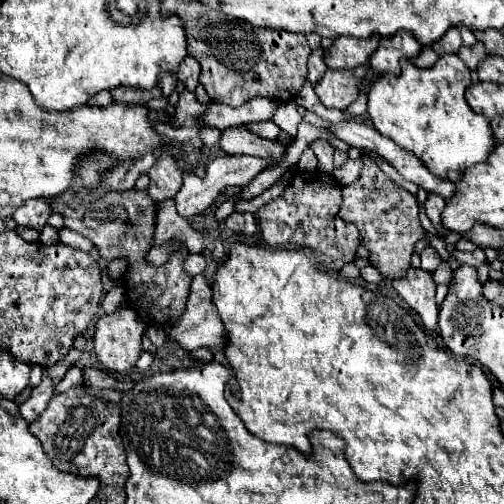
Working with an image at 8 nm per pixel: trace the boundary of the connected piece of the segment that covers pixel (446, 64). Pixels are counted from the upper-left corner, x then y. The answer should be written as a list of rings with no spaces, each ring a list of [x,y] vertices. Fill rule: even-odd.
[[[443,55],[429,69],[421,69],[407,59],[401,59],[401,75],[379,73],[367,93],[367,113],[373,127],[395,141],[399,147],[415,153],[433,175],[461,181],[461,175],[471,165],[487,161],[495,147],[489,119],[477,115],[465,103],[465,87],[471,85],[471,71],[457,55]]]

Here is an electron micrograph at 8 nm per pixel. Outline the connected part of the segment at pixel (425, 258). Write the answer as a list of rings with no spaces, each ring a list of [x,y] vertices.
[[[431,245],[421,251],[421,269],[433,273],[439,263],[441,263],[441,257],[439,257],[439,253]]]

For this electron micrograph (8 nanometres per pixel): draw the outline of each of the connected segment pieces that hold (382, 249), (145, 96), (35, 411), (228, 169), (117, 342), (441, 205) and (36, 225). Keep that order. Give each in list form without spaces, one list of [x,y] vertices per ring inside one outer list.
[[[361,155],[359,159],[363,163],[361,175],[355,183],[343,187],[343,203],[339,213],[345,221],[353,221],[357,225],[363,245],[371,251],[369,259],[375,267],[379,267],[383,277],[399,279],[411,267],[413,245],[423,239],[423,227],[417,219],[417,197],[385,177],[369,155]]]
[[[119,87],[111,91],[113,101],[123,105],[147,105],[147,101],[161,97],[161,87],[153,87],[149,91],[145,89],[133,89],[133,87]]]
[[[49,367],[43,369],[43,379],[41,383],[33,389],[31,397],[21,405],[21,415],[27,421],[35,421],[39,417],[39,413],[47,407],[49,399],[55,395],[55,381],[49,377]]]
[[[227,155],[227,157],[217,157],[215,161],[211,161],[207,165],[207,175],[203,179],[199,179],[195,175],[183,175],[183,187],[173,197],[179,215],[181,217],[191,217],[191,215],[201,213],[203,209],[213,205],[213,201],[217,199],[217,195],[221,193],[223,187],[227,187],[227,185],[245,187],[267,165],[269,165],[267,159],[259,159],[259,157],[251,157],[251,155]]]
[[[123,305],[123,309],[119,309],[117,313],[113,315],[103,315],[99,321],[97,321],[97,327],[95,327],[95,353],[97,353],[97,359],[103,367],[107,367],[109,371],[115,371],[115,373],[127,373],[135,367],[143,347],[141,347],[141,339],[145,335],[145,323],[139,319],[139,315],[135,315],[133,307],[129,305]]]
[[[429,193],[427,197],[427,203],[425,203],[425,213],[427,217],[431,219],[433,227],[441,233],[441,235],[447,235],[445,227],[441,227],[441,211],[445,209],[445,199],[441,195],[435,195],[435,193]]]
[[[29,199],[29,203],[19,207],[11,217],[17,225],[33,227],[33,229],[41,231],[51,213],[53,213],[53,207],[51,207],[49,199]]]

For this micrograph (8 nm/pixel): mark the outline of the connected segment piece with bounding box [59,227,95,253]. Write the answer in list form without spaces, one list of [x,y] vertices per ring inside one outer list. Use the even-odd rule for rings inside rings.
[[[63,227],[59,235],[61,235],[61,243],[65,243],[65,245],[69,245],[69,247],[81,249],[81,251],[85,251],[85,253],[93,253],[93,251],[95,251],[91,239],[83,237],[83,235],[79,235],[79,233],[71,231],[71,229],[65,229],[65,227]]]

